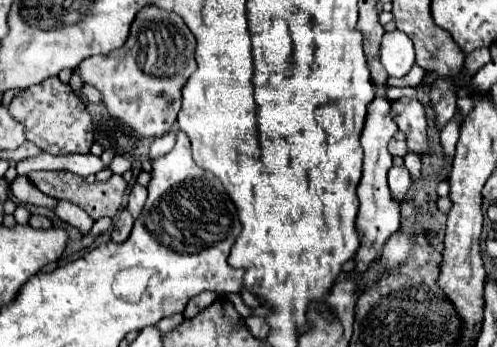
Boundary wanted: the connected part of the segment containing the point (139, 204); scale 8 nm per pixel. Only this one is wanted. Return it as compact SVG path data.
M135 183L135 185L131 187L129 205L127 205L127 209L133 213L133 217L139 217L141 209L143 209L143 205L145 205L145 199L147 199L147 187Z

